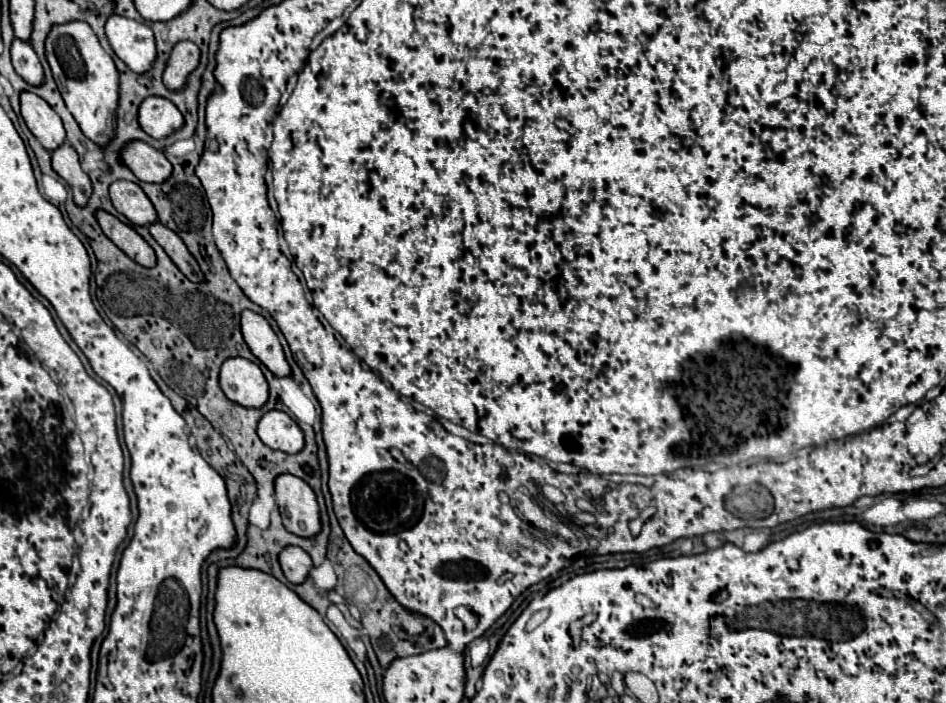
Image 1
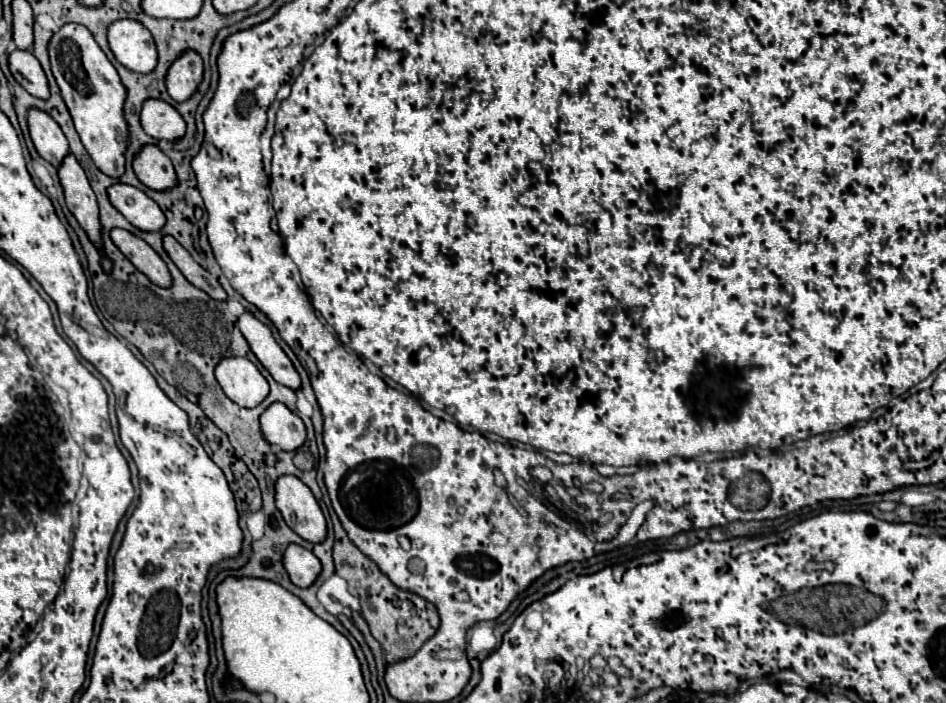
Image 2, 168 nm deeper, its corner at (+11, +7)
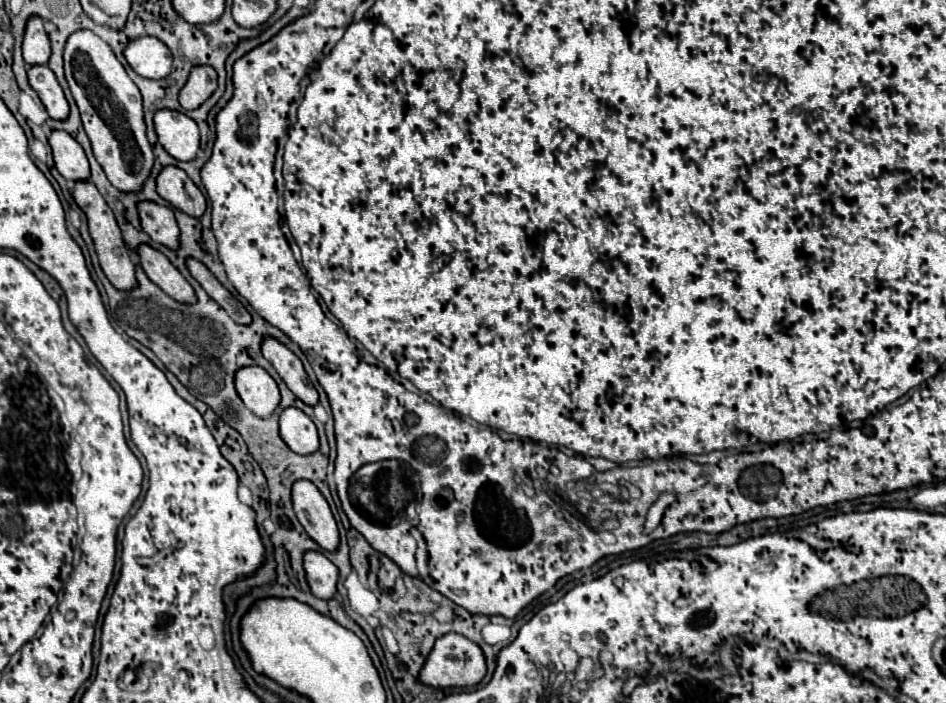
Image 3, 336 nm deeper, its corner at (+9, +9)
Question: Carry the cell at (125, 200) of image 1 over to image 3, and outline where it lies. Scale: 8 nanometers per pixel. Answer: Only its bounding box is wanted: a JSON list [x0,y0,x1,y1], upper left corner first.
[138,202,180,250]

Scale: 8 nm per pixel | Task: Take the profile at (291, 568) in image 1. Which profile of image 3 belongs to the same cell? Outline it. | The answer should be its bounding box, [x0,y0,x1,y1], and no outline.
[304,552,338,600]

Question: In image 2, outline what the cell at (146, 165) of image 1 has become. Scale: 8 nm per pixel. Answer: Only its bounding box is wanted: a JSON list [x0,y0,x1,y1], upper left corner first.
[132,144,176,190]

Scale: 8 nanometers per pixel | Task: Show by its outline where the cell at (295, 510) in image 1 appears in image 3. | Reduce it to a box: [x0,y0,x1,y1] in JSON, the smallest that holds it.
[292,480,340,552]

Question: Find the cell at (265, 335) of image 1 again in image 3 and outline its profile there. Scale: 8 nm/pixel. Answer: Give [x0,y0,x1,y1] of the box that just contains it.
[262,338,318,406]

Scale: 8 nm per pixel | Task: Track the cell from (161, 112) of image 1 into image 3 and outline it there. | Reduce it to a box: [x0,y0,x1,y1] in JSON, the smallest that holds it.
[156,112,200,160]

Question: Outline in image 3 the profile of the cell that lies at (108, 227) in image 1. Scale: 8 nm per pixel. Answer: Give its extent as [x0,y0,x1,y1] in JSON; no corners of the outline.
[138,244,196,304]

